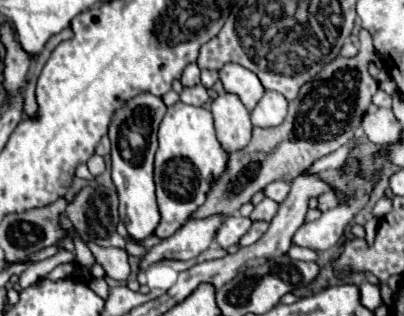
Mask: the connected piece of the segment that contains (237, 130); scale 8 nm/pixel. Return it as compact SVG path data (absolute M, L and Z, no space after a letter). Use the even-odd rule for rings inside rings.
M224 92L216 96L212 100L212 116L216 136L228 152L236 152L248 144L252 132L250 112L244 108L236 94Z

